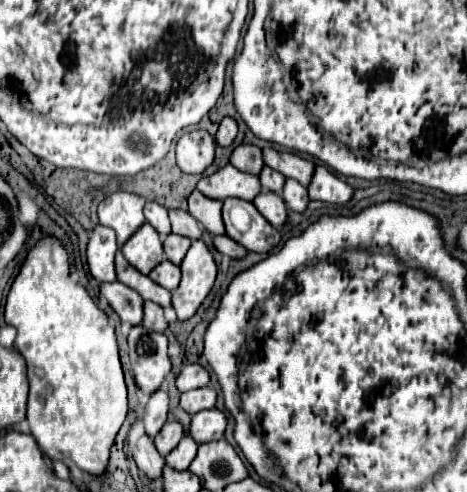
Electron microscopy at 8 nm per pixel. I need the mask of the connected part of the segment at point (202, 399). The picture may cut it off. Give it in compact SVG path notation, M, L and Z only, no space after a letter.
M196 388L190 392L184 392L180 396L180 406L188 412L188 414L196 414L200 410L208 410L214 408L216 402L216 390L212 388Z

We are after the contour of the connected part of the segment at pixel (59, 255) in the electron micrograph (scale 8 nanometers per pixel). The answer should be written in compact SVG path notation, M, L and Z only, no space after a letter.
M44 238L42 242L38 242L28 252L20 274L12 282L10 294L6 298L4 320L18 330L14 344L24 356L30 370L26 420L42 454L52 462L58 460L64 462L68 468L78 466L82 472L100 476L108 468L114 436L120 430L128 412L126 384L118 358L114 328L108 324L106 314L94 304L88 292L80 284L70 280L68 260L68 252L58 240Z

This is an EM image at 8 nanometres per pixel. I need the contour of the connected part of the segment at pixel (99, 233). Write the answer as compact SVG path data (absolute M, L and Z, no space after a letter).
M96 224L90 232L90 240L86 246L86 262L90 274L98 282L114 282L114 254L118 250L116 236L108 226Z

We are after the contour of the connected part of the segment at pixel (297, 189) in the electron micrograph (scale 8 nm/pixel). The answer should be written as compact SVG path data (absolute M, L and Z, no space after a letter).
M286 178L282 198L284 198L284 202L290 210L294 210L294 212L304 212L306 210L308 192L306 192L304 186L300 186L300 182L292 182L292 178Z

